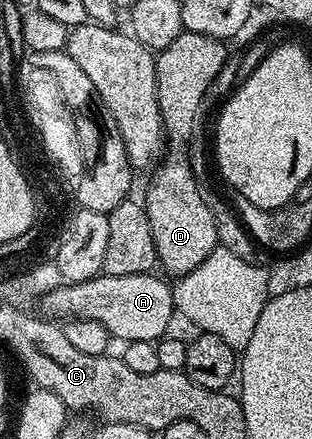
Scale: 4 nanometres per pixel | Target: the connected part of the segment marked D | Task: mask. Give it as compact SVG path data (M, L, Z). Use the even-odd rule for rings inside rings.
M183 29L172 45L157 52L154 60L158 74L158 104L169 143L168 150L153 168L154 176L150 179L144 206L148 213L148 225L152 225L152 241L156 241L160 267L167 271L167 276L188 274L220 245L212 209L208 209L206 195L198 188L198 179L186 160L186 147L182 142L193 133L202 98L209 93L214 78L226 63L226 47L227 44L221 39Z

